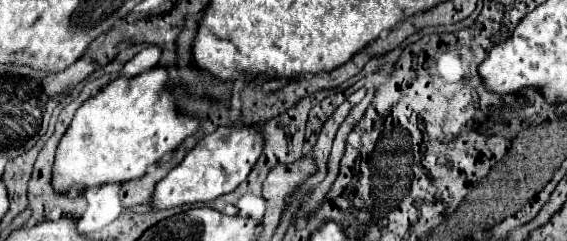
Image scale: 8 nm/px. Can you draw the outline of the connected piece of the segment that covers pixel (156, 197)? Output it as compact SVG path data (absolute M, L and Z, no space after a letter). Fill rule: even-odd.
M243 123L239 125L227 125L219 127L211 135L207 135L201 143L197 143L185 159L163 177L153 193L153 211L171 209L179 205L193 205L193 203L209 203L225 193L231 193L239 183L245 181L249 171L253 169L257 157L263 149L263 137L261 131L247 127Z

